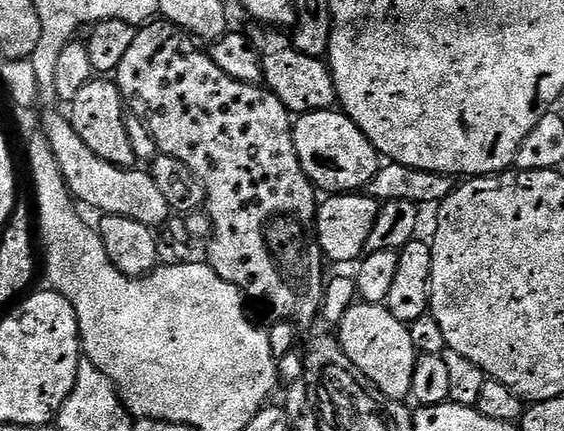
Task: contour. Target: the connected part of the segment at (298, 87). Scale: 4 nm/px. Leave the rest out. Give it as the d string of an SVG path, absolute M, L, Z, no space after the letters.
M256 21L248 24L247 34L261 55L265 70L264 86L272 91L291 113L305 115L309 111L327 111L337 103L337 90L328 62L299 53L292 38L284 30L274 29Z

